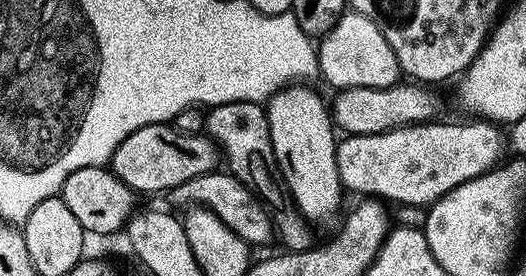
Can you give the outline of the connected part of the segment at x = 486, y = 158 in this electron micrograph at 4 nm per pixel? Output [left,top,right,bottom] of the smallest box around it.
[337,121,503,208]

